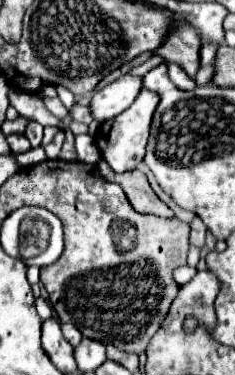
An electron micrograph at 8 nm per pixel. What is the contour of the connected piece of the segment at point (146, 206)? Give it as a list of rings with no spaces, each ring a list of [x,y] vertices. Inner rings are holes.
[[[103,159],[99,160],[99,170],[103,174],[103,178],[107,178],[109,182],[117,182],[119,186],[123,186],[129,202],[135,206],[135,210],[139,212],[149,212],[149,214],[157,214],[157,216],[167,216],[171,218],[173,212],[169,210],[167,204],[163,204],[157,194],[151,190],[147,176],[139,170],[133,172],[123,172],[123,174],[115,174],[107,162]]]

